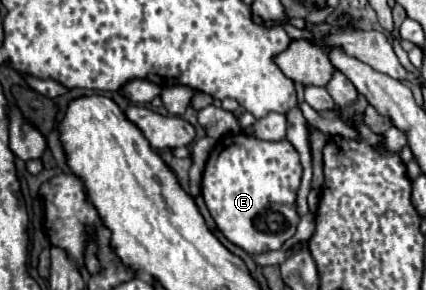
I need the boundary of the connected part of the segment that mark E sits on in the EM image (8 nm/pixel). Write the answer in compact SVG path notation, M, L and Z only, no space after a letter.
M239 133L217 141L203 173L201 195L219 231L249 255L257 255L281 249L295 235L299 223L295 197L301 173L299 155L287 139L273 143Z

